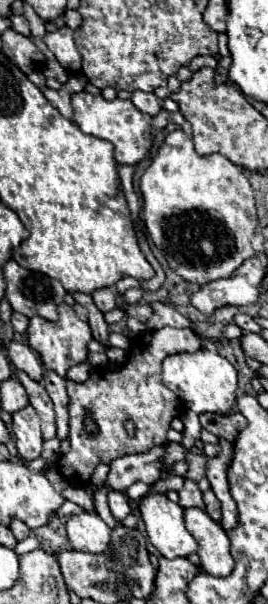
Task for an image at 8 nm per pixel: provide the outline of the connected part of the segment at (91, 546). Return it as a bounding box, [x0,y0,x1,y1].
[66,512,110,554]

